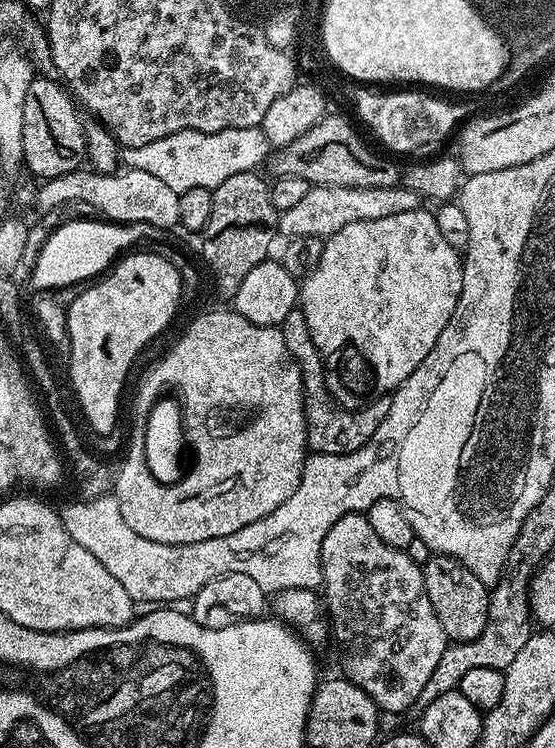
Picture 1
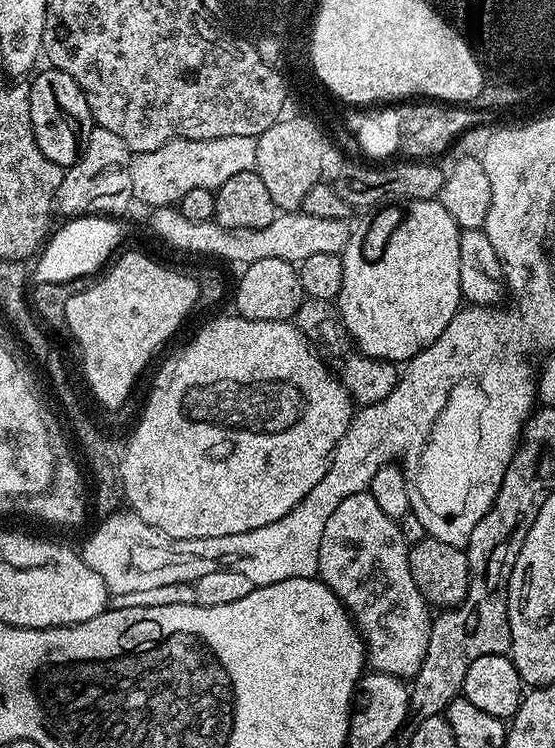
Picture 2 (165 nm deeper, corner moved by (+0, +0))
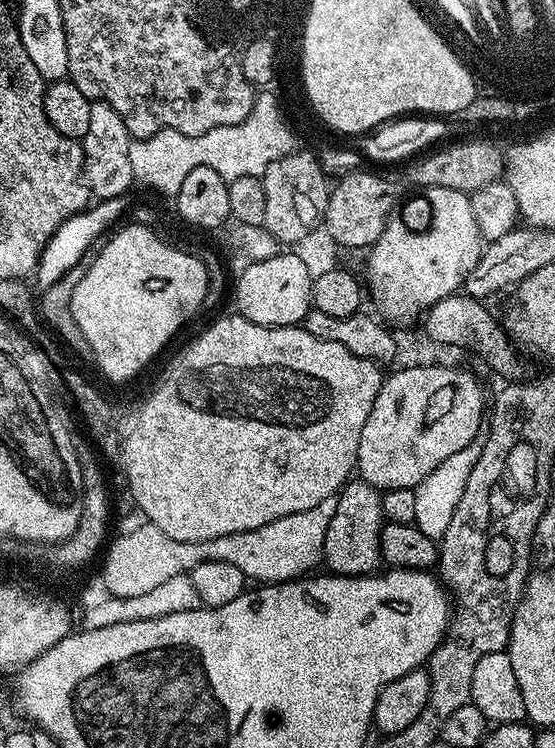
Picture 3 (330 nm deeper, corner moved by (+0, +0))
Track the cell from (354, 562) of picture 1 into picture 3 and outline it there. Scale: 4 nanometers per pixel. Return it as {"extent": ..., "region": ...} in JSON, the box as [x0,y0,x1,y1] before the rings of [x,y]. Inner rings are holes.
{"extent":[323,478,386,576],"region":[[[359,478],[349,479],[348,483],[340,489],[335,497],[334,518],[330,518],[330,526],[326,530],[326,538],[324,539],[323,563],[328,564],[327,571],[329,573],[337,576],[367,576],[375,573],[381,567],[380,532],[386,523],[380,501],[381,495],[382,492],[379,489],[368,485],[366,481]]]}

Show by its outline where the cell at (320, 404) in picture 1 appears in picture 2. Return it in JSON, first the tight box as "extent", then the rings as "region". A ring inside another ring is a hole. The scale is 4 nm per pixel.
{"extent":[294,296,398,405],"region":[[[313,296],[305,298],[298,306],[294,323],[296,329],[308,339],[309,344],[319,349],[321,353],[327,354],[329,352],[334,359],[340,360],[338,379],[348,389],[348,395],[352,397],[357,405],[377,404],[379,400],[388,397],[390,390],[397,382],[398,368],[395,368],[388,361],[391,359],[377,358],[372,354],[361,354],[349,343],[341,321],[338,319],[338,313],[333,301],[319,300]]]}

